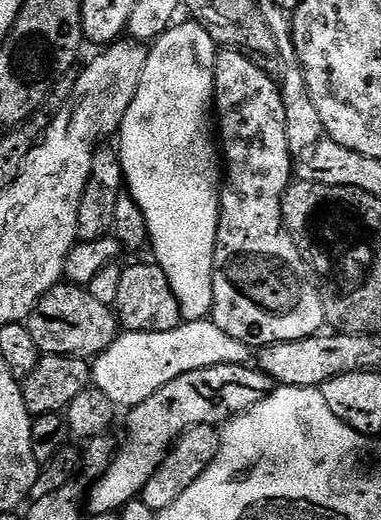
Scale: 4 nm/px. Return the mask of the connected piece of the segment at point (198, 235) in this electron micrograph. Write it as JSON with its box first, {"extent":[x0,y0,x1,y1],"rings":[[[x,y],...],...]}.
{"extent":[120,21,222,321],"rings":[[[199,21],[177,23],[155,39],[146,58],[144,76],[122,121],[120,157],[128,193],[144,212],[155,263],[168,276],[185,321],[207,319],[214,304],[216,247],[221,225],[222,162],[212,125],[214,69],[220,53],[215,35]]]}

